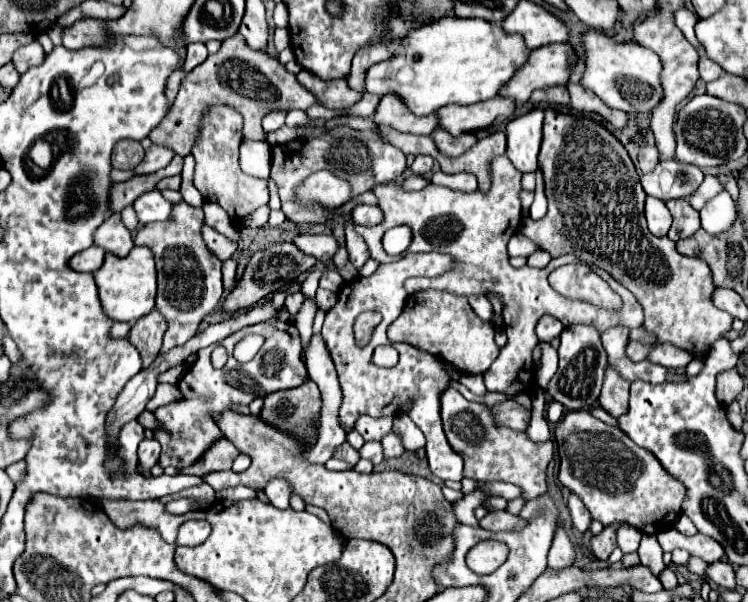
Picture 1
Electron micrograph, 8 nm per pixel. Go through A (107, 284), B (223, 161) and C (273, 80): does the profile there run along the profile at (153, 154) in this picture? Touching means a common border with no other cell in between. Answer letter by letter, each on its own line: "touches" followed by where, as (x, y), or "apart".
A: apart
B: apart
C: touches (165, 146)

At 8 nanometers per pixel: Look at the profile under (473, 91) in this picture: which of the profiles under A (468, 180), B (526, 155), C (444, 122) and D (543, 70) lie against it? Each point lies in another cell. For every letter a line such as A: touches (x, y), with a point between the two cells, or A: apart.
A: apart
B: apart
C: touches (465, 104)
D: touches (514, 73)

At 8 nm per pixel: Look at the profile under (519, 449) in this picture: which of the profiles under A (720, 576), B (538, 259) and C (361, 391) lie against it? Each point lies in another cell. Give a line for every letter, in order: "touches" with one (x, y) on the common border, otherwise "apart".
A: apart
B: apart
C: touches (445, 434)

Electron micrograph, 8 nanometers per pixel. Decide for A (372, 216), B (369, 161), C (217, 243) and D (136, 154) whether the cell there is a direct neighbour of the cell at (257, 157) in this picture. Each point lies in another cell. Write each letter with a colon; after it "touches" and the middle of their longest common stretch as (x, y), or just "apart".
A: apart
B: touches (270, 162)
C: apart
D: apart

